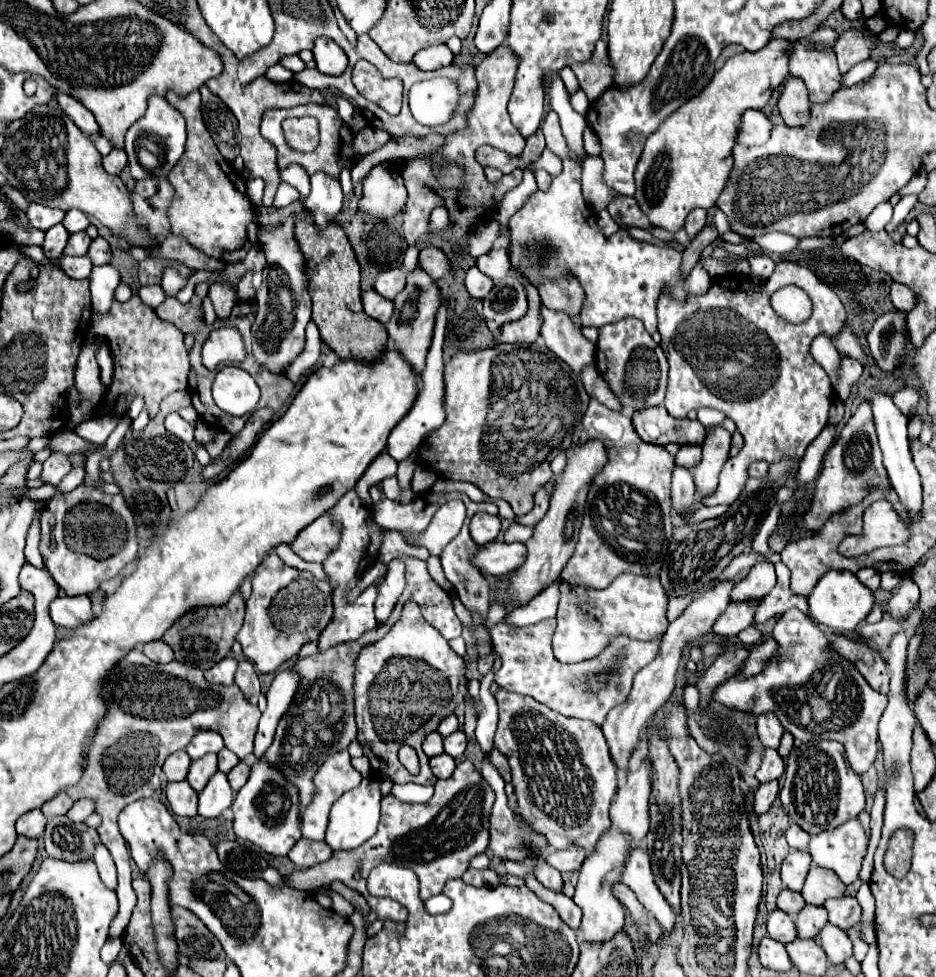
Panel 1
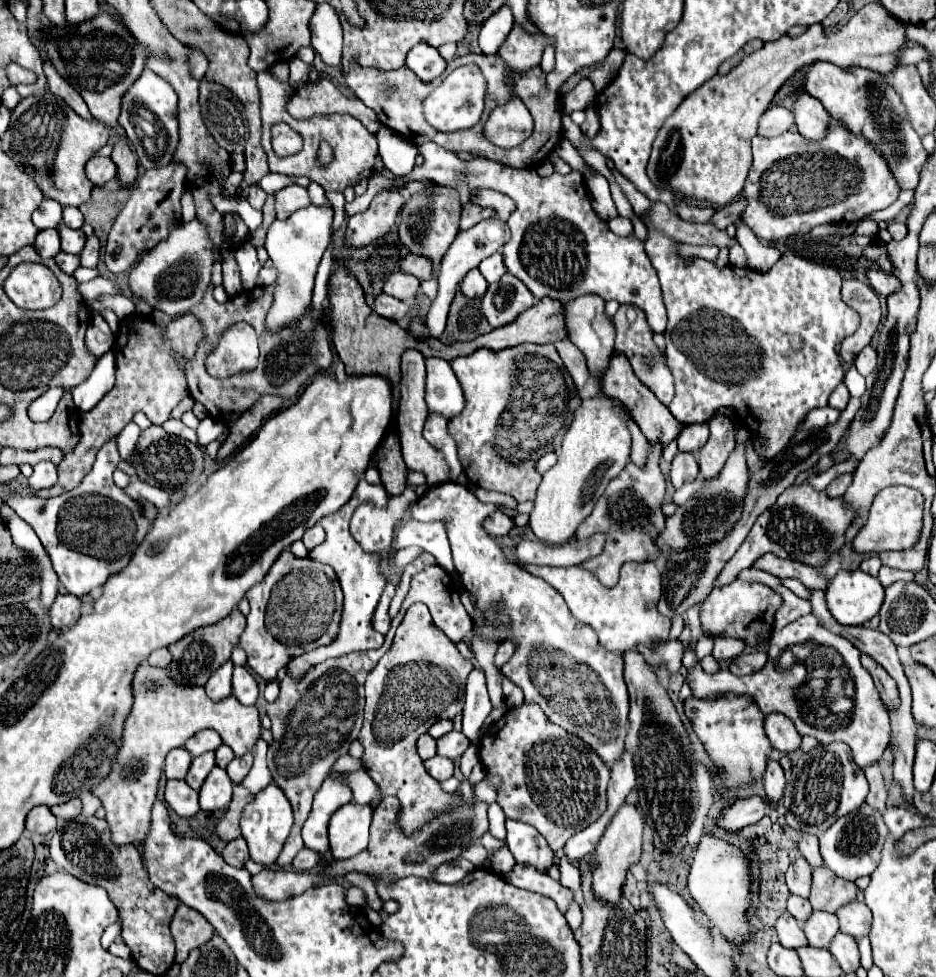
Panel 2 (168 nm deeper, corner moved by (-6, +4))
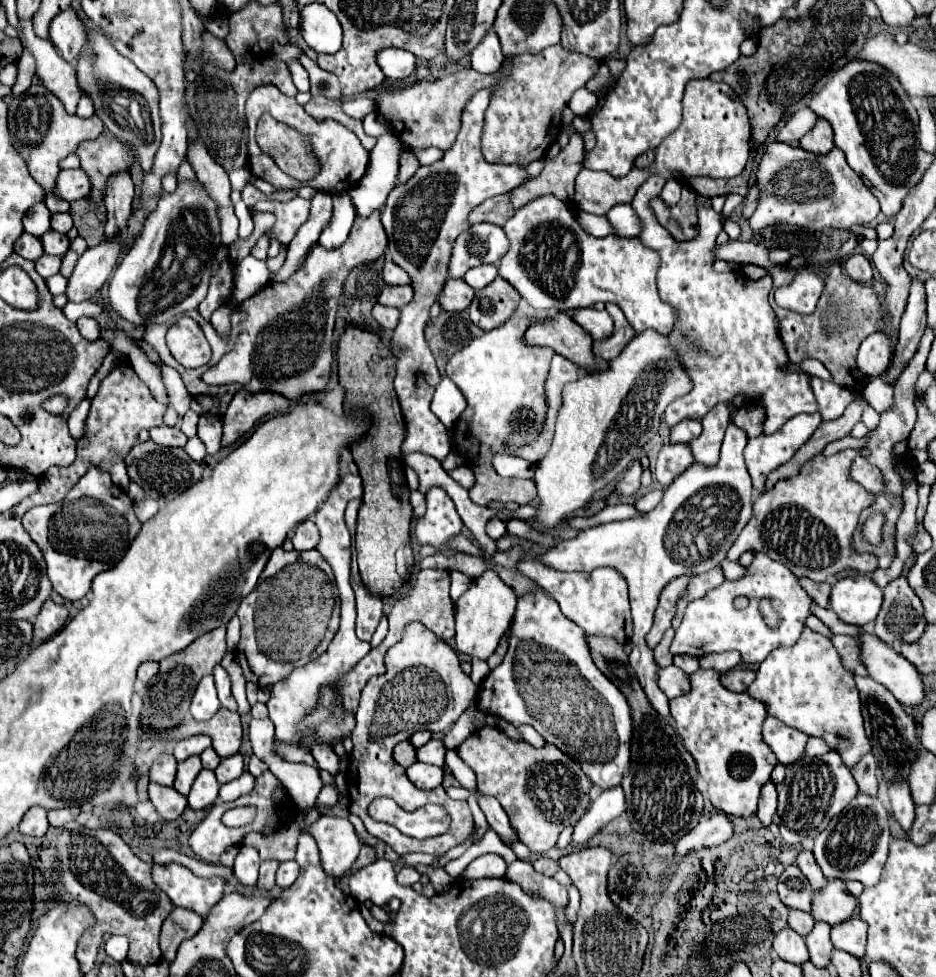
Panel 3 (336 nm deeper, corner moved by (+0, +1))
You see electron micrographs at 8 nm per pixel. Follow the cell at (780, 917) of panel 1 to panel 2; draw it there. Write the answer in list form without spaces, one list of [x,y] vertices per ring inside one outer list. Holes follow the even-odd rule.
[[[784,913],[778,919],[776,933],[778,933],[780,945],[786,947],[786,949],[798,949],[798,947],[806,947],[808,945],[808,939],[806,939],[806,935],[802,931],[802,925],[790,913]]]

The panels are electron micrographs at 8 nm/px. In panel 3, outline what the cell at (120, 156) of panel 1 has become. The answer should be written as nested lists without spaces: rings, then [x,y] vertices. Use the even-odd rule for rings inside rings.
[[[74,168],[74,170],[62,170],[58,180],[56,180],[56,194],[68,202],[78,200],[78,198],[86,198],[92,190],[90,178],[84,170]]]

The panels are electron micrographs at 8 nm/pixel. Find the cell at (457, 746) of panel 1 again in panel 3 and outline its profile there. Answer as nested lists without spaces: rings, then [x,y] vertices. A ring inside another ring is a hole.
[[[432,738],[426,746],[420,746],[418,750],[418,760],[424,764],[434,764],[434,766],[444,766],[444,758],[446,758],[446,746],[442,740]]]

